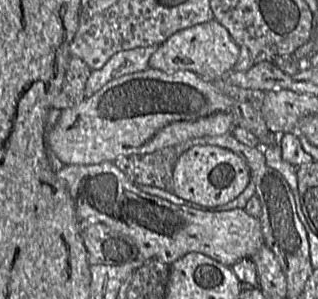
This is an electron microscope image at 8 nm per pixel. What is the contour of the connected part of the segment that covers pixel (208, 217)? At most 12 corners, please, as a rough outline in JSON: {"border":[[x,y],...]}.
{"border":[[111,161],[56,177],[79,220],[130,237],[146,262],[201,253],[231,267],[264,244],[244,209],[141,191]]}

